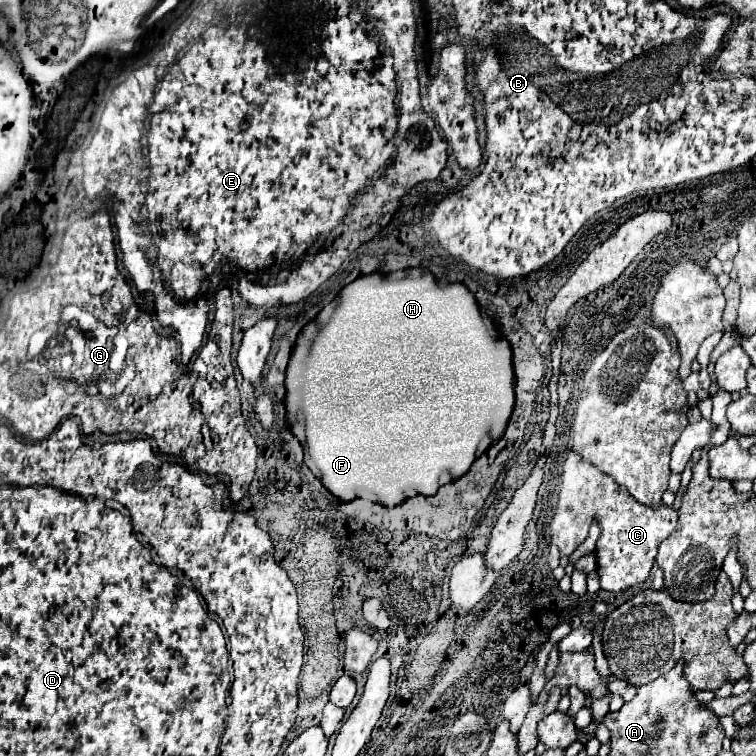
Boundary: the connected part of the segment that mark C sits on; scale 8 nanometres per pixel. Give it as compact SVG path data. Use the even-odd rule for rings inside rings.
M571 451L563 463L557 511L551 521L551 537L561 555L571 555L575 547L587 539L593 519L597 519L603 529L595 549L597 573L601 579L601 589L611 593L627 591L645 583L655 563L659 545L677 527L677 513L673 507L659 505L657 509L651 509L637 503L625 487L617 485L611 477L605 477L605 473L601 473L595 465L583 463L581 457Z

